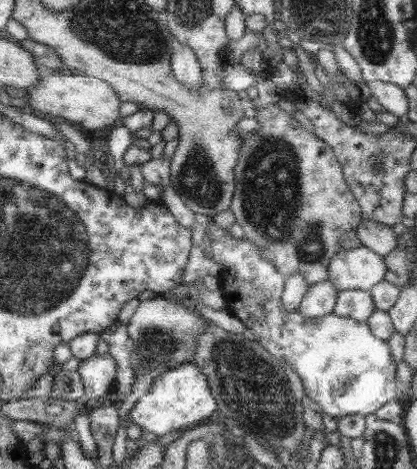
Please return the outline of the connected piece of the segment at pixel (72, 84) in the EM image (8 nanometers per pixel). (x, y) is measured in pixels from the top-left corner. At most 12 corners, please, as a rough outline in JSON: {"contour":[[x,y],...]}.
{"contour":[[44,70],[27,90],[46,118],[89,132],[116,126],[124,101],[109,82]]}

